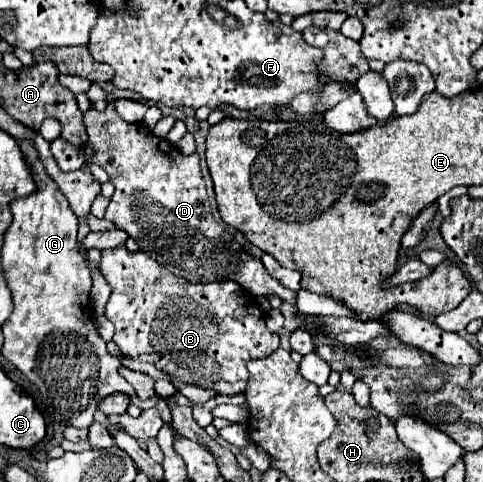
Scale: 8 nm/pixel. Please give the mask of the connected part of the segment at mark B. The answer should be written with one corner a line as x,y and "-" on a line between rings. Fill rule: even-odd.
126,246
108,248
102,252
100,272
112,286
112,296
106,304
106,318
116,326
114,342
120,352
128,358
154,364
158,370
176,376
180,382
196,384
200,388
212,388
220,394
238,394
246,390
248,370
246,362
264,358
278,348
278,334
266,328
266,316
260,312
256,298
252,298
240,284
212,282
212,284
190,284
182,276
168,272
156,264
144,252
130,252

